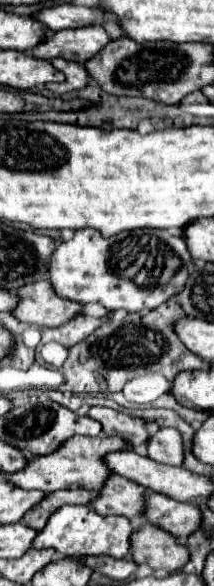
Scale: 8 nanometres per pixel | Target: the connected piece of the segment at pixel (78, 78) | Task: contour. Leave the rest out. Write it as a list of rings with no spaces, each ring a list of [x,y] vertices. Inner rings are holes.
[[[61,58],[51,60],[51,64],[57,70],[61,70],[65,74],[65,78],[67,78],[61,84],[47,84],[47,90],[51,90],[53,94],[61,96],[61,94],[67,94],[67,92],[73,92],[73,90],[81,90],[81,88],[85,88],[91,82],[91,76],[89,76],[89,72],[85,70],[83,64],[61,60]]]

